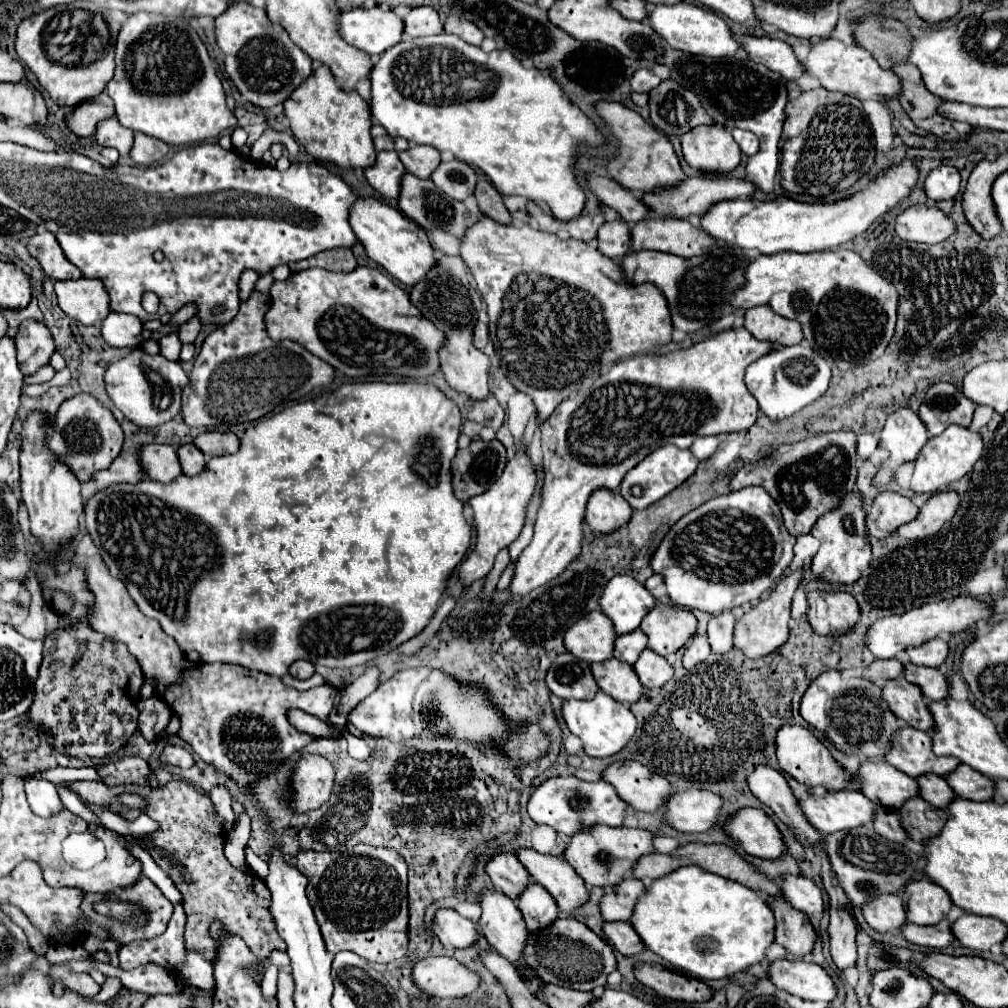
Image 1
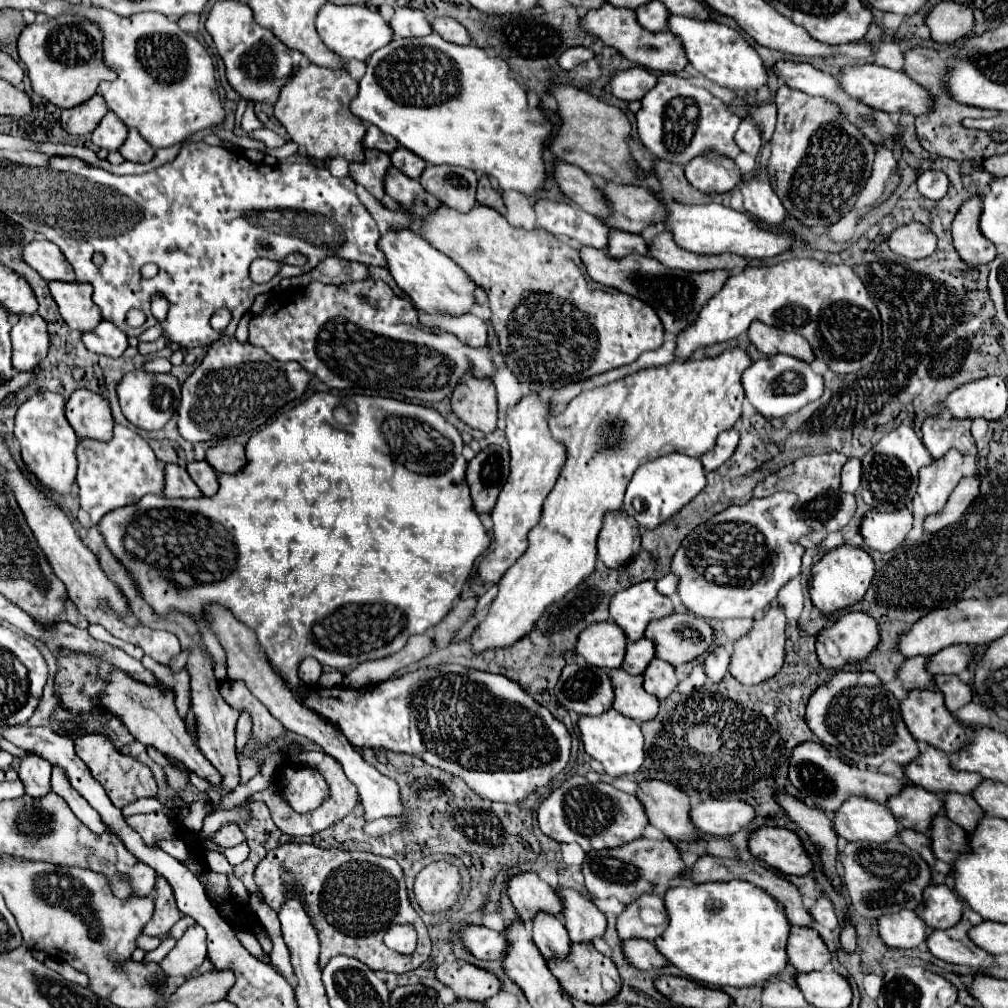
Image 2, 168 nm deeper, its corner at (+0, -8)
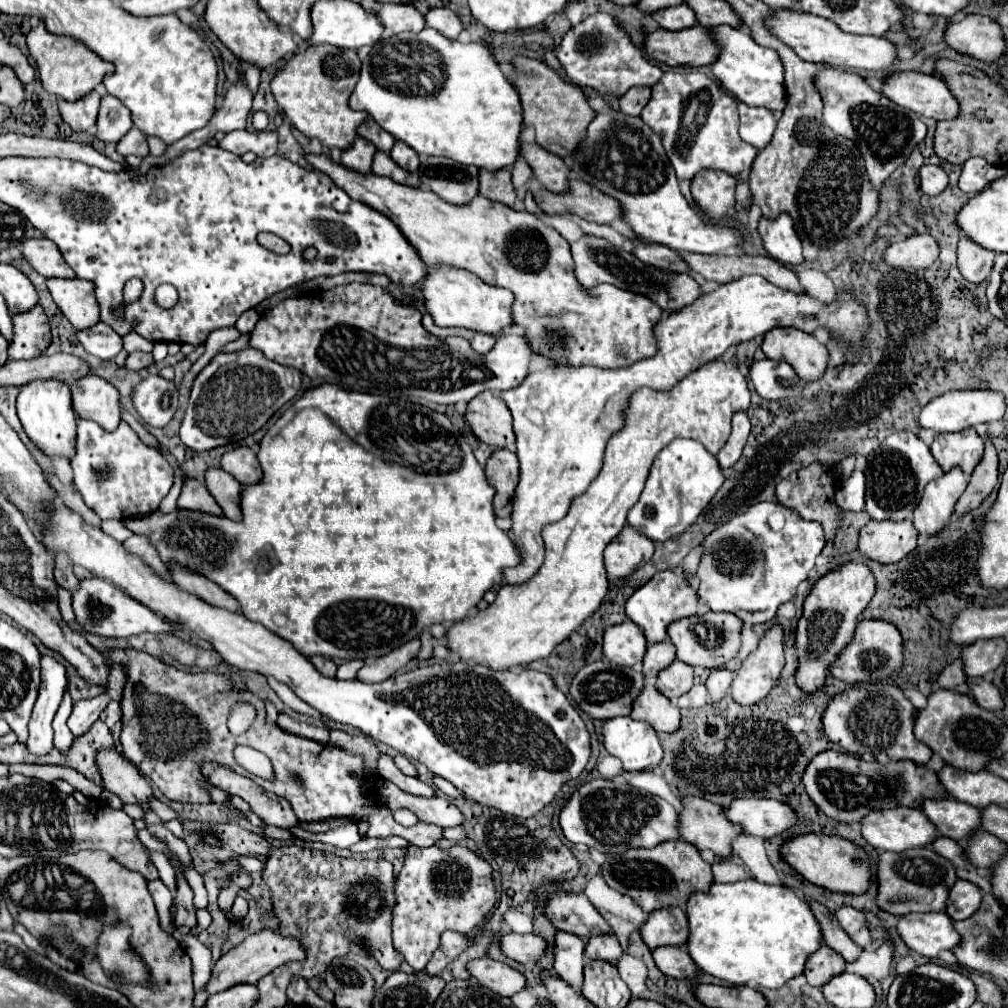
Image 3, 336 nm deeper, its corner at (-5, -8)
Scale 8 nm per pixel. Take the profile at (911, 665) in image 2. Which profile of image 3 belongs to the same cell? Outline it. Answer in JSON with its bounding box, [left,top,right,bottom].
[938,659,968,693]

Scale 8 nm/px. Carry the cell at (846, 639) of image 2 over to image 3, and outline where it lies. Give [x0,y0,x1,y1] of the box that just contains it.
[830,619,904,685]

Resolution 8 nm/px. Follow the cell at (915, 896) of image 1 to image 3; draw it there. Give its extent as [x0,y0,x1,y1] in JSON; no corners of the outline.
[946,879,982,921]

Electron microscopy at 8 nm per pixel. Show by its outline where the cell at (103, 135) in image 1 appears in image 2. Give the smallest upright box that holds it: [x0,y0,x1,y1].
[91,111,127,151]

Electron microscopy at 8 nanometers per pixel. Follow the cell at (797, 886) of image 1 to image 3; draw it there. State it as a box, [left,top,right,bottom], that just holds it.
[834,905,866,935]

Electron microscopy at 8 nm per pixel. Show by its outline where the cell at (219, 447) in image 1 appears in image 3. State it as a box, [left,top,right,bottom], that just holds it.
[222,447,262,485]

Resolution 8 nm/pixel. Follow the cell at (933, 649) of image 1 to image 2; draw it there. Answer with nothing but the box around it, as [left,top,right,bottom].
[927,645,971,673]

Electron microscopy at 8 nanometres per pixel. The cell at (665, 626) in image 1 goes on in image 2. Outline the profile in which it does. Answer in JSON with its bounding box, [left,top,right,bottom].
[645,615,713,663]

